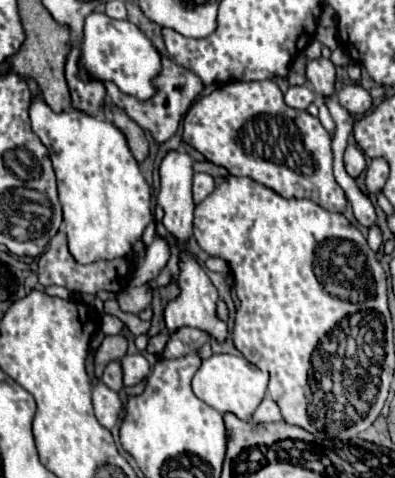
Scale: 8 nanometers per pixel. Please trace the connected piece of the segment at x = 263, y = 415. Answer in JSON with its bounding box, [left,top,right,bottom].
[252,398,282,424]

